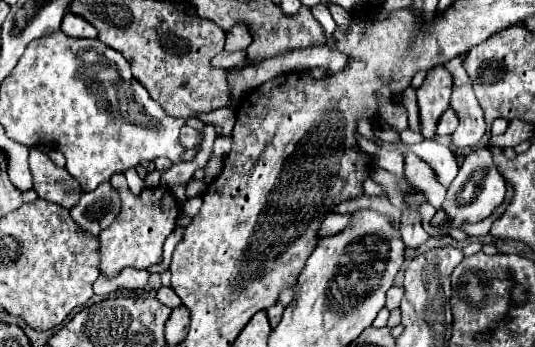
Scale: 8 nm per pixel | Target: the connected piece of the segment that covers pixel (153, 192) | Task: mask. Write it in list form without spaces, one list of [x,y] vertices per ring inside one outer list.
[[[115,173],[109,181],[121,197],[121,211],[115,221],[99,233],[99,261],[101,275],[113,279],[127,267],[147,269],[161,261],[163,243],[175,229],[177,219],[181,215],[181,207],[171,193],[167,195],[167,187],[145,187],[139,195],[135,195],[127,187],[125,173]]]

